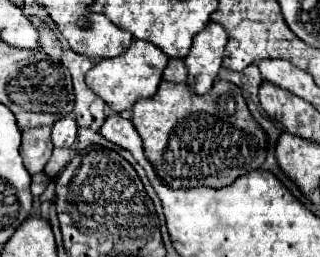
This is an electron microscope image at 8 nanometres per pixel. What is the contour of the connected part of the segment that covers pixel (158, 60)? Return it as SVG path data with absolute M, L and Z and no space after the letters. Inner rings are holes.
M133 39L131 47L123 55L109 57L93 65L85 81L95 91L95 95L99 95L115 113L121 113L125 109L131 109L139 99L149 99L155 95L167 63L169 63L169 57L163 51L157 51L153 43Z

